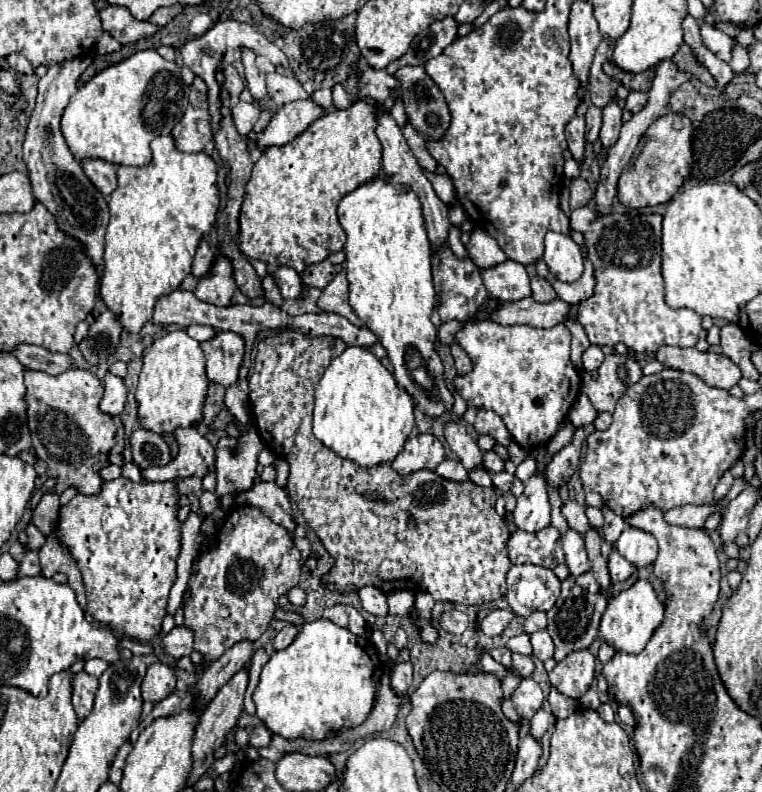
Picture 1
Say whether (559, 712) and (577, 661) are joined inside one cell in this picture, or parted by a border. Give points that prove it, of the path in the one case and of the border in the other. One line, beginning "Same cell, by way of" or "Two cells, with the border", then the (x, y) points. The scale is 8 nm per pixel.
Two cells, with the border (552, 687), (558, 690), (558, 692), (564, 694), (564, 696), (568, 696), (568, 698), (574, 698), (574, 700), (578, 701)

